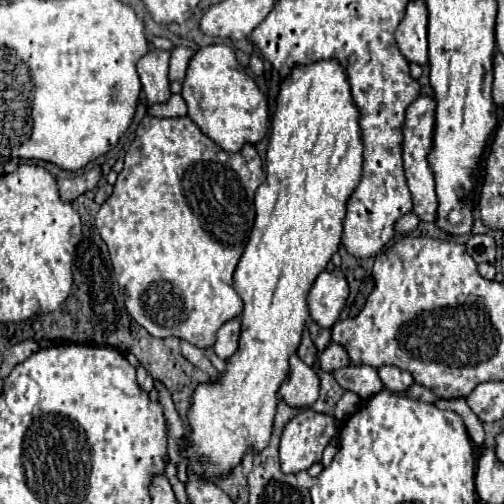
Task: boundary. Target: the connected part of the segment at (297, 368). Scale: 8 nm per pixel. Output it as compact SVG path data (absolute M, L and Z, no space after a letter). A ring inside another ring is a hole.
M298 355L290 357L290 373L280 387L280 397L290 407L310 407L320 393L320 377L314 367L306 365Z

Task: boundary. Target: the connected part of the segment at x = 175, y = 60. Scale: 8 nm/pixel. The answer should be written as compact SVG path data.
M188 47L172 49L172 57L170 57L170 91L172 93L180 93L182 79L186 75L186 67L188 67L188 61L192 59L192 55L194 55L194 51Z

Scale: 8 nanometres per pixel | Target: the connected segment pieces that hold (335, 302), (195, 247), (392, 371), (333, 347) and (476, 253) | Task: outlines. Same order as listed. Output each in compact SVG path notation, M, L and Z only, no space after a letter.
M338 267L332 273L322 271L308 293L310 317L320 327L332 327L346 299L348 299L348 283L344 273Z
M146 115L138 129L136 129L136 137L130 145L130 149L126 151L124 157L124 169L118 175L118 181L114 183L114 191L112 195L102 203L98 215L96 215L96 229L100 231L104 243L108 245L108 253L114 265L114 273L116 273L116 281L124 293L124 303L128 313L154 337L178 337L184 339L200 349L212 347L216 341L216 331L230 319L234 319L240 311L242 311L242 299L238 297L238 293L232 287L232 273L238 265L238 259L246 247L250 229L254 225L254 193L258 189L258 185L262 185L266 179L264 171L262 171L262 161L254 149L254 145L244 145L242 151L238 153L226 153L222 151L212 139L208 139L198 127L196 123L192 123L190 117L170 117L170 119L158 119L152 115Z
M392 365L378 367L378 375L380 375L384 387L390 391L404 391L414 383L414 379L408 371L402 371L402 369L392 367Z
M332 341L320 353L320 369L322 371L334 371L334 369L340 369L340 367L346 367L346 365L350 365L350 359L348 359L348 353L346 353L342 343Z
M472 235L466 249L476 263L494 263L496 259L496 243L490 235Z

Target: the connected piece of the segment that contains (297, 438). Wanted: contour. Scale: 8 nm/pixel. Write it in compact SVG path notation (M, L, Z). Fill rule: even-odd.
M302 409L292 417L280 439L280 467L284 473L298 473L322 459L322 451L336 435L338 421L330 415Z

